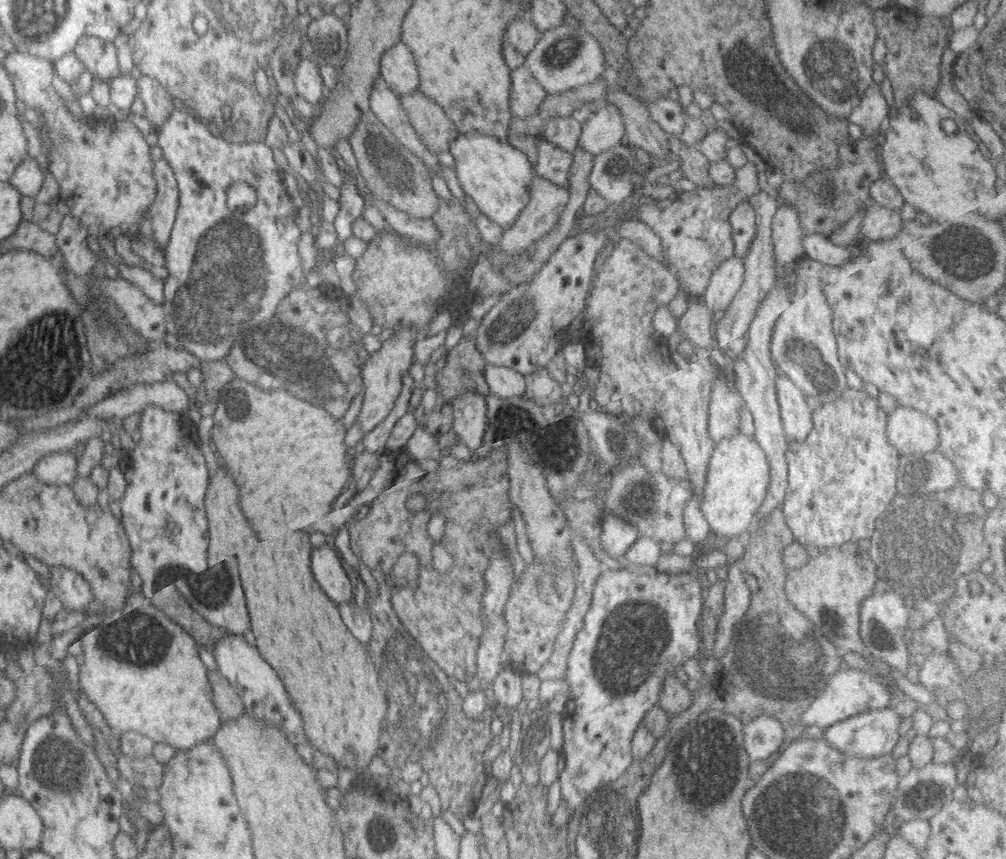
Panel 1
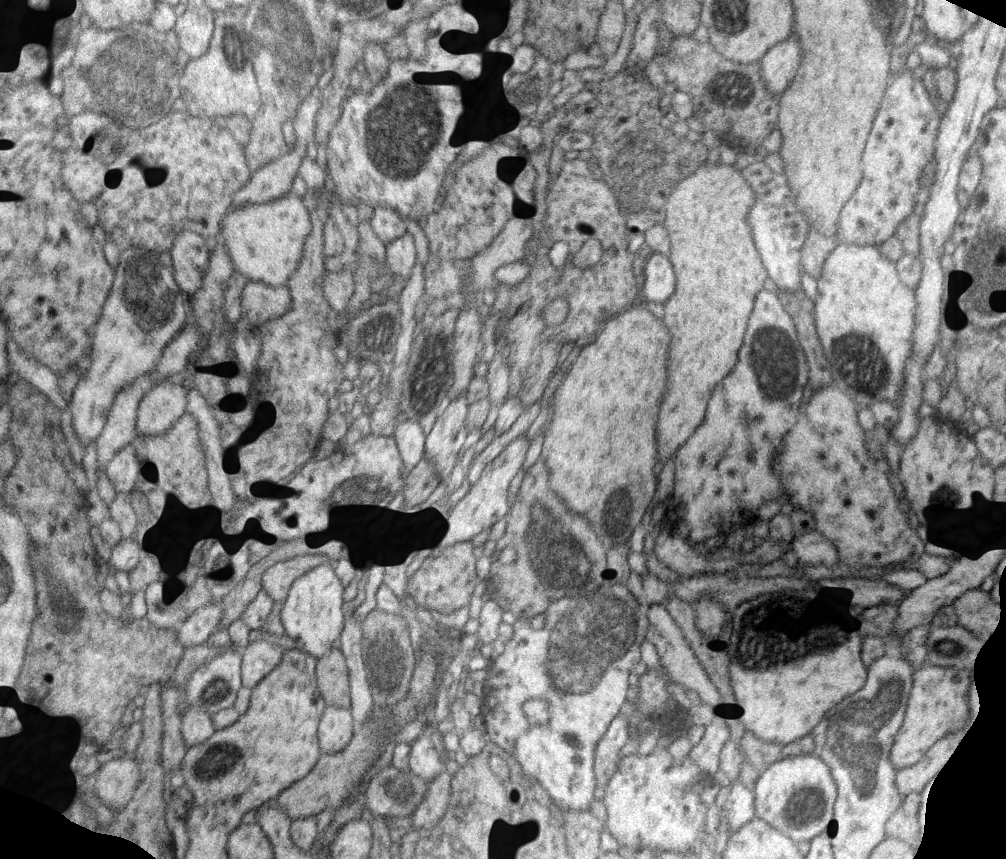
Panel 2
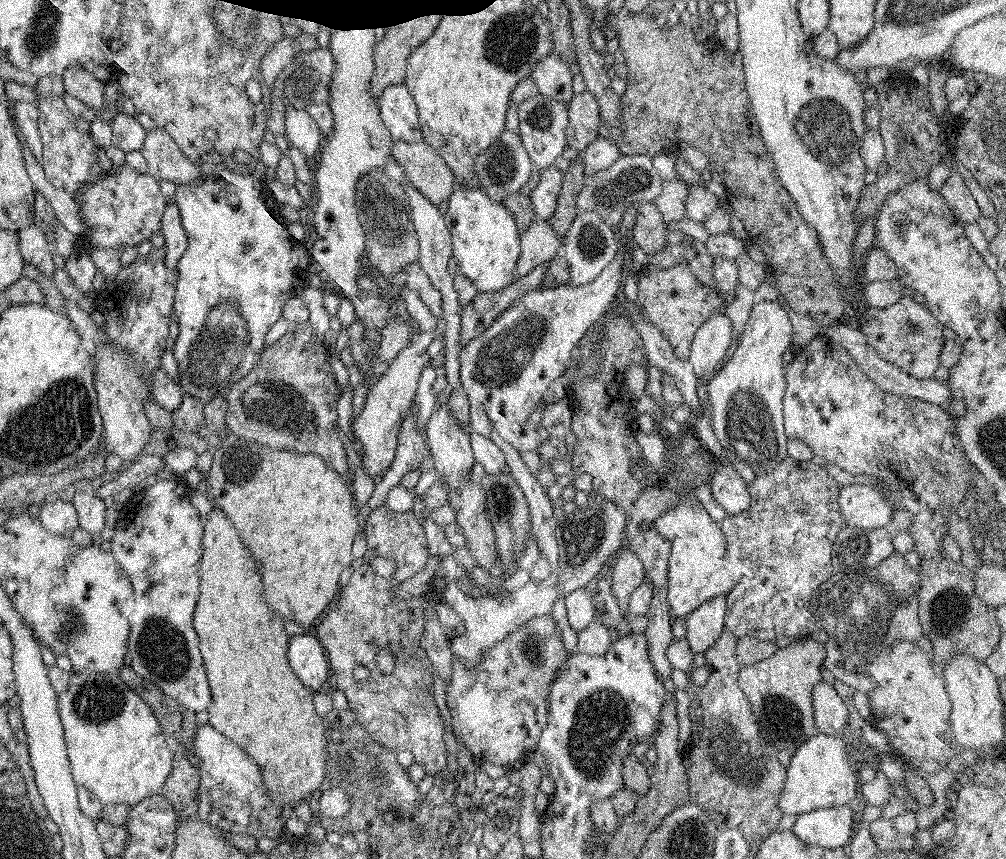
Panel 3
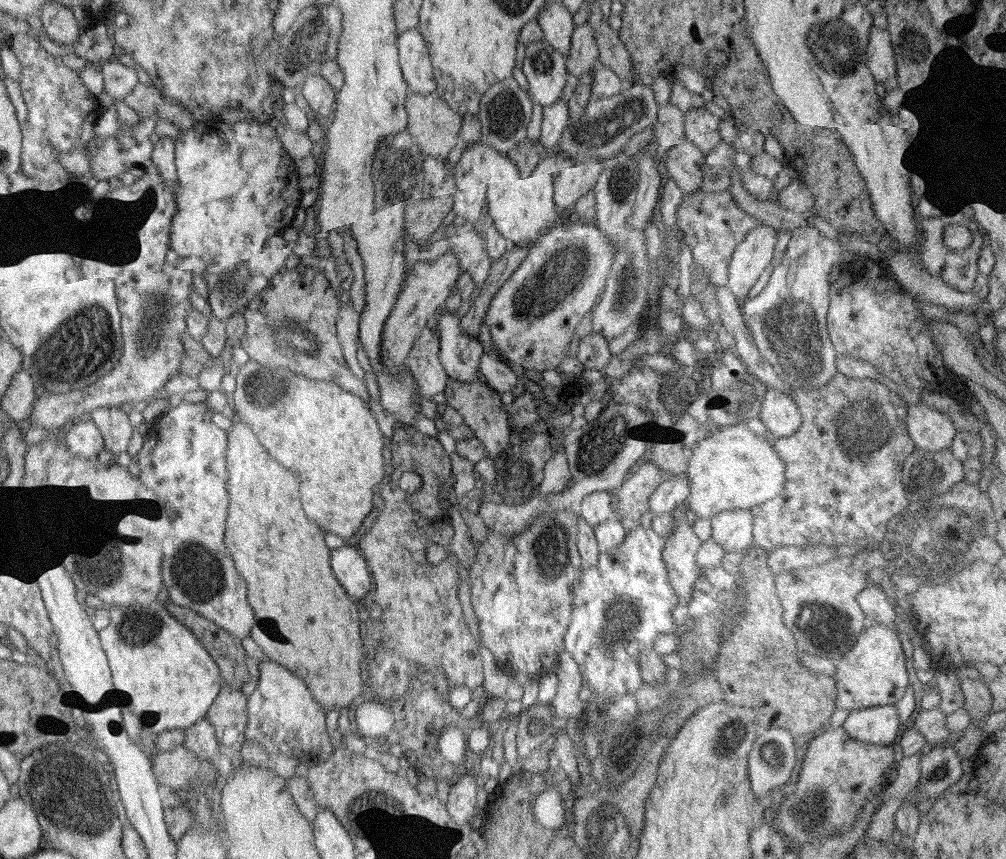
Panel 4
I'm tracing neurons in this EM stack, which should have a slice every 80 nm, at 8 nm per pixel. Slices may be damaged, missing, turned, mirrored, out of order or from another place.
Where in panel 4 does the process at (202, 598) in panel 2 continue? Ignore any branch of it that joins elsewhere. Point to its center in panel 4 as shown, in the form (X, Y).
(606, 126)

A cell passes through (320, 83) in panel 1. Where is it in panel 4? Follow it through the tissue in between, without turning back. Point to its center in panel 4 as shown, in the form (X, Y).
(317, 91)

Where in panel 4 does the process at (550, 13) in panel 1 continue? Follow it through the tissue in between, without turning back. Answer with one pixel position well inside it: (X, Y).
(558, 24)

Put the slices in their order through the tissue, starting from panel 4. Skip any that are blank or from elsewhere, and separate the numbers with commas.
4, 3, 2, 1

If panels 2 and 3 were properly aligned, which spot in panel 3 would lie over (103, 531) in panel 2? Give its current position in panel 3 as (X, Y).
(729, 219)

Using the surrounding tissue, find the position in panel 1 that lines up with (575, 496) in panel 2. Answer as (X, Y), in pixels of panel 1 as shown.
(287, 400)

